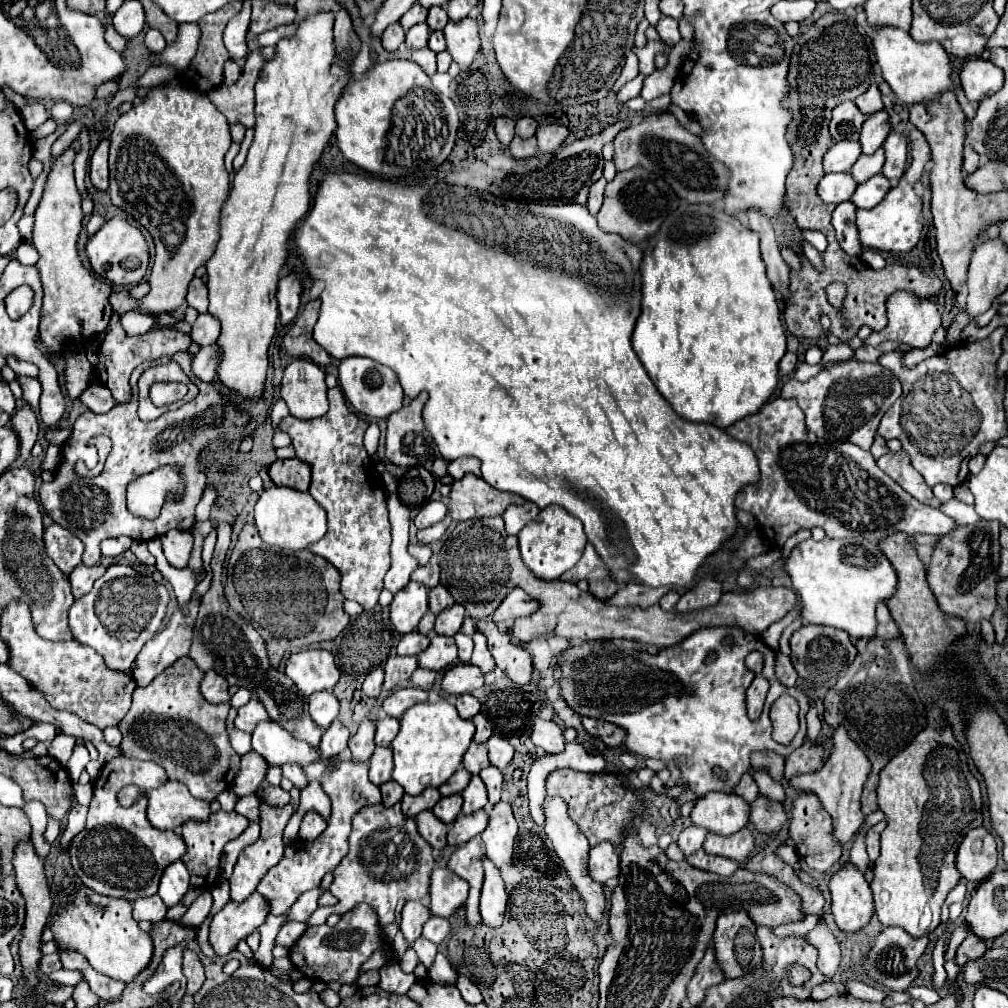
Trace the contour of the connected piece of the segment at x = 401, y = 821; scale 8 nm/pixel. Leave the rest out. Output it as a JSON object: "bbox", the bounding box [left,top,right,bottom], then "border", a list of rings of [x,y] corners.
{"bbox":[308,804,434,924],"border":[[[372,804],[364,806],[354,818],[352,818],[352,850],[344,856],[342,864],[336,866],[334,870],[334,882],[330,886],[330,892],[338,898],[338,904],[333,906],[319,907],[308,924],[324,924],[330,914],[346,914],[358,904],[368,904],[376,910],[378,922],[390,924],[394,922],[394,908],[398,900],[422,900],[428,896],[428,886],[430,886],[430,872],[434,866],[432,858],[432,846],[416,832],[416,822],[414,818],[408,818],[402,814],[400,804],[394,804],[392,808],[384,808],[382,804]]]}

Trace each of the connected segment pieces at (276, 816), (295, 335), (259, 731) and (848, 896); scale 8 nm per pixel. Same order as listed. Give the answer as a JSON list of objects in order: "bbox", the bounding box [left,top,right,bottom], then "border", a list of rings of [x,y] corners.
[{"bbox":[230,802,292,902],"border":[[[260,802],[260,838],[254,844],[246,846],[238,856],[238,862],[236,862],[234,872],[230,876],[230,896],[232,896],[232,900],[236,900],[236,902],[246,900],[256,890],[264,872],[268,872],[272,866],[276,866],[280,862],[282,852],[284,852],[282,832],[286,828],[290,816],[292,816],[292,806],[274,808],[274,806],[268,806],[266,802]]]},{"bbox":[282,300,326,366],"border":[[[312,300],[304,306],[304,310],[296,316],[294,326],[290,326],[282,338],[282,348],[292,356],[308,356],[318,364],[326,366],[326,352],[312,338],[312,328],[318,320],[320,302]]]},{"bbox":[252,722,322,766],"border":[[[274,722],[260,724],[260,728],[256,728],[256,732],[252,734],[252,748],[260,756],[264,756],[270,766],[284,764],[308,766],[322,760],[318,748],[310,746],[304,740],[294,738]]]},{"bbox":[828,862,874,932],"border":[[[846,862],[828,882],[832,894],[832,914],[836,926],[844,932],[858,932],[864,928],[874,912],[872,892],[864,874]]]}]

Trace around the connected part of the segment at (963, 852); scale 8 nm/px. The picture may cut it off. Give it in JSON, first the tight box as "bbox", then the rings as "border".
{"bbox":[956,828,996,882],"border":[[[974,828],[964,836],[960,850],[956,852],[956,868],[970,882],[986,880],[996,868],[996,840],[984,828]]]}

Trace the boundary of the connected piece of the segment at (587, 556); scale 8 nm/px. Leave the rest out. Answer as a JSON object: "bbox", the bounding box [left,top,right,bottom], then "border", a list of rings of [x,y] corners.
{"bbox":[562,542,626,600],"border":[[[590,542],[584,548],[584,554],[578,560],[578,564],[574,568],[570,568],[562,578],[568,582],[578,582],[578,580],[586,578],[590,582],[592,594],[598,598],[604,598],[604,600],[612,598],[620,588],[626,586],[626,582],[618,582],[612,578],[610,568],[604,564],[604,560],[598,556],[596,548],[592,548]]]}

